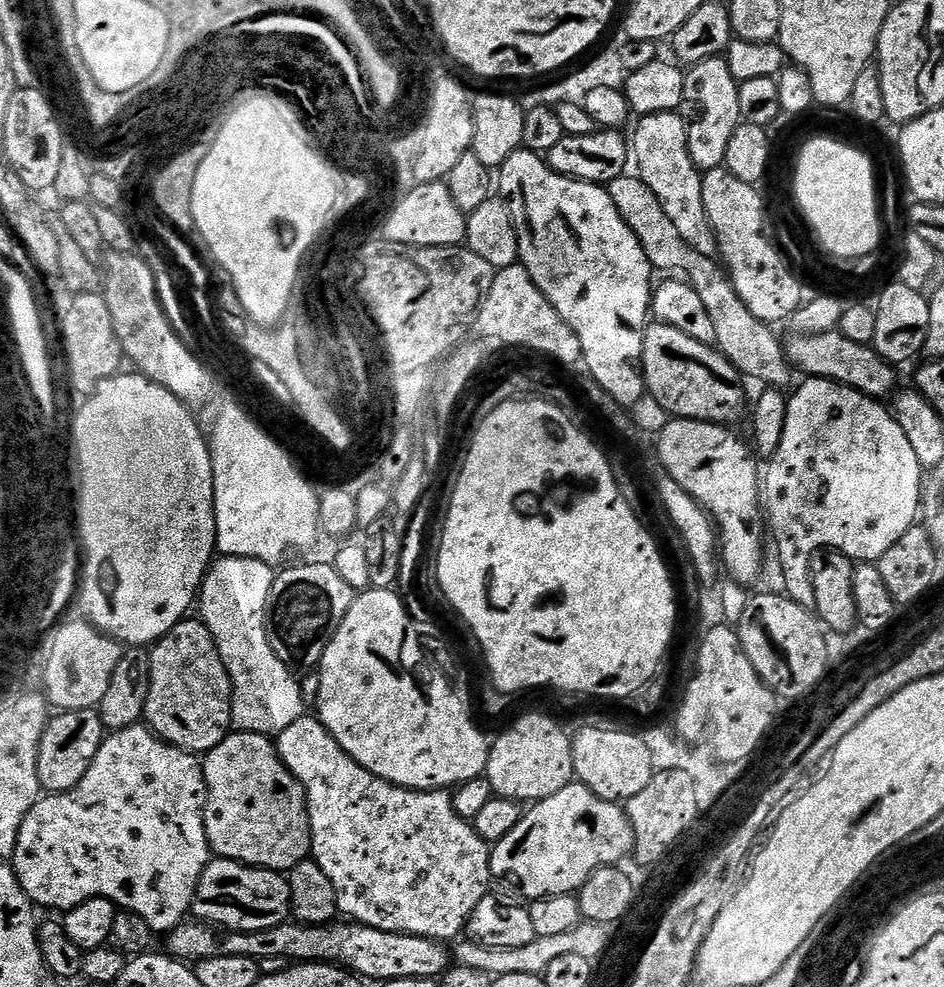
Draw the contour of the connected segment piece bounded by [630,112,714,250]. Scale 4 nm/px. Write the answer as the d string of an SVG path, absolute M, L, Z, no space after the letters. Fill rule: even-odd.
M663 112L639 117L636 123L630 135L630 156L633 167L636 166L635 175L647 186L675 235L697 250L711 249L714 237L700 207L702 176L688 157L683 119L677 113Z

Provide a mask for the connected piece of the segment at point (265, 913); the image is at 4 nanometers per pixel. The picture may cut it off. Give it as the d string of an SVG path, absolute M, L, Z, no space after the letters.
M216 858L213 861L213 864L212 861L205 863L204 873L196 883L196 894L192 897L190 912L197 921L219 926L228 932L270 930L285 923L290 912L290 902L285 889L283 892L276 881L279 880L277 873L250 868L237 860Z

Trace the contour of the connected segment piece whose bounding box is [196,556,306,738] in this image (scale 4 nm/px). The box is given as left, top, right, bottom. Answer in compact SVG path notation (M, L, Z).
M225 556L217 561L205 571L196 599L196 611L230 682L228 718L235 731L272 738L300 720L306 712L292 670L279 662L265 644L263 615L276 572L271 565L257 559Z

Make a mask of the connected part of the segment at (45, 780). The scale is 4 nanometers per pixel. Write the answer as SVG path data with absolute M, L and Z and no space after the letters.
M93 709L77 712L57 711L49 719L36 745L36 783L45 793L69 792L86 774L94 754L98 754L106 729Z

